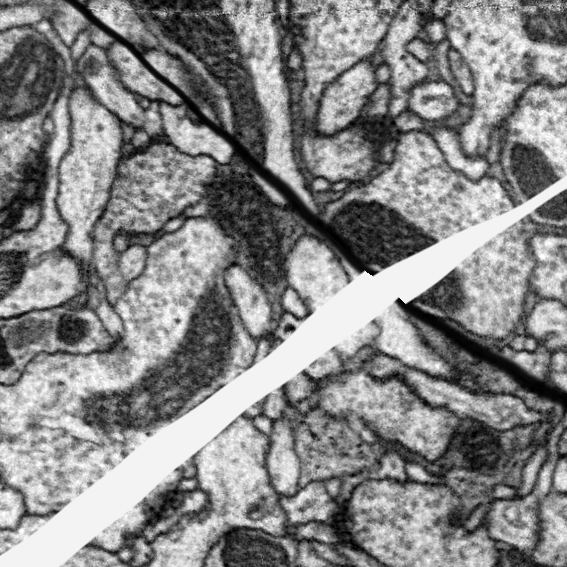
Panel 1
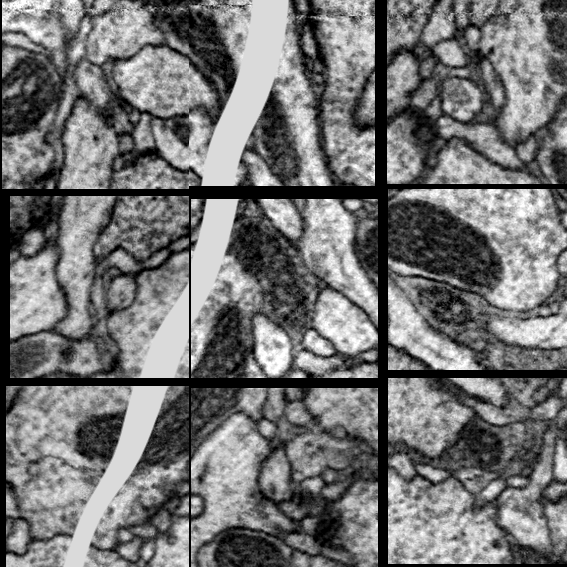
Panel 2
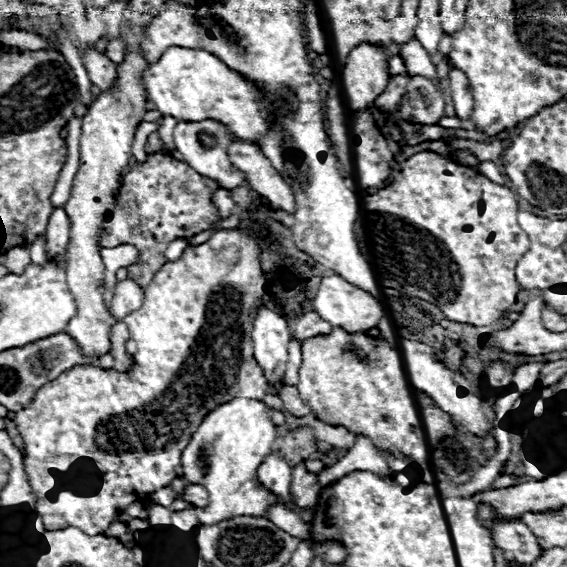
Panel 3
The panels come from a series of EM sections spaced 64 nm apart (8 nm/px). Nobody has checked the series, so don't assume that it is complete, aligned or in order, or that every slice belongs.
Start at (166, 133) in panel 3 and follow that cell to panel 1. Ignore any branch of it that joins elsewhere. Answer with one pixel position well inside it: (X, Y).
(154, 125)

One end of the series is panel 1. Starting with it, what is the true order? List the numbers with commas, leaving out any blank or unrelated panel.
1, 2, 3

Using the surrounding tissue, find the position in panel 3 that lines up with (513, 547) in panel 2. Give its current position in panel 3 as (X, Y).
(487, 551)

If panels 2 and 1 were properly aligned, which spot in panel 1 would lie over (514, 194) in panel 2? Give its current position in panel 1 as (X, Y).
(474, 198)

